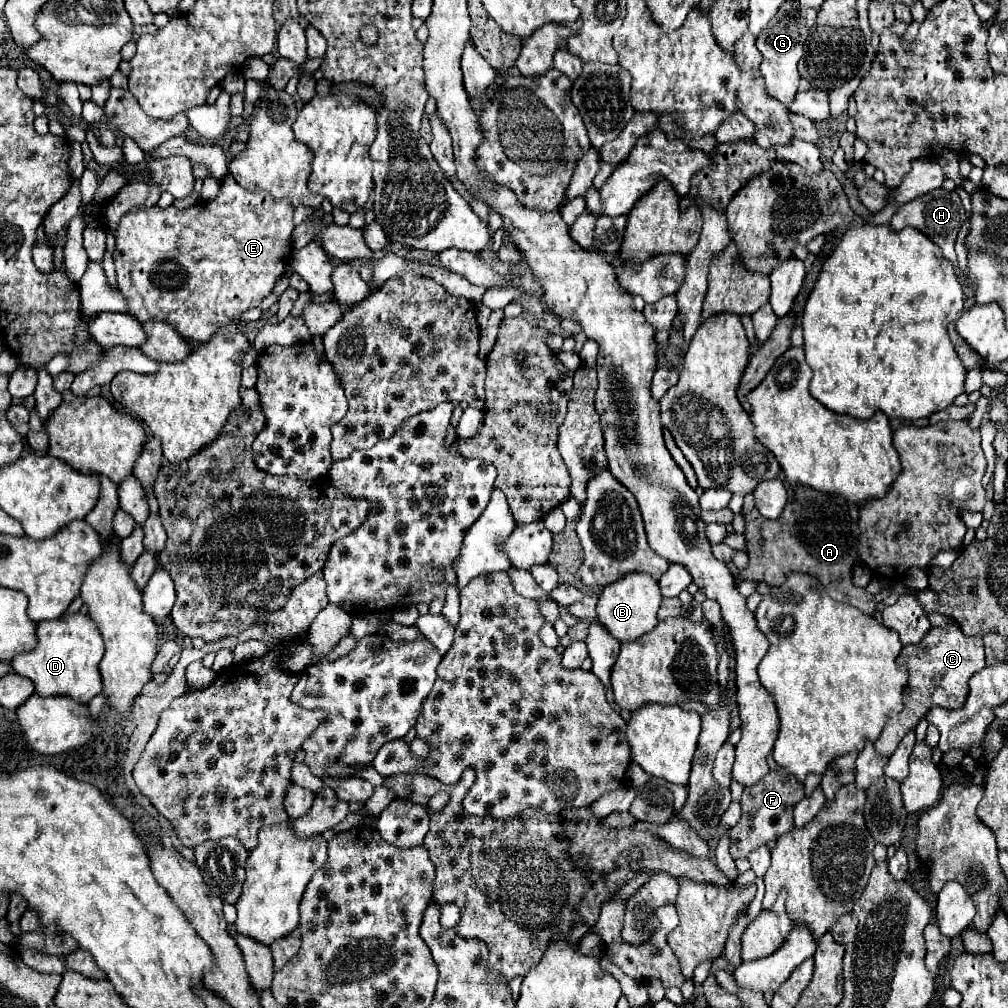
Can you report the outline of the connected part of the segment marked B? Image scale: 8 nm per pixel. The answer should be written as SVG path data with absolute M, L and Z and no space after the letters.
M627 574L603 588L597 604L597 620L619 642L633 642L657 626L657 610L661 606L659 584L649 574Z

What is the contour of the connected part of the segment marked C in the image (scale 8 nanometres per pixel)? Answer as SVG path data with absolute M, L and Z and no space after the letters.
M947 624L939 628L931 628L919 644L903 646L901 656L909 670L909 684L903 690L903 710L899 714L891 714L879 740L875 742L875 750L879 756L891 756L903 736L909 730L915 730L919 720L933 708L941 706L947 710L961 708L965 704L969 692L969 678L985 668L983 640L981 636L965 636L959 624Z

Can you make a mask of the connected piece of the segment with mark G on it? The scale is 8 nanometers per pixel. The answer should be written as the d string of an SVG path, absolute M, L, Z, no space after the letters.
M785 2L777 16L771 20L771 24L761 32L757 38L757 48L763 54L761 60L761 76L765 80L765 92L779 100L783 106L789 106L797 94L799 88L799 72L797 72L797 62L803 56L803 40L807 38L809 30L815 26L817 10L799 10L797 4Z

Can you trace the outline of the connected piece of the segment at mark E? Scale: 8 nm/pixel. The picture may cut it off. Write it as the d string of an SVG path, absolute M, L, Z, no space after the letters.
M227 174L221 180L221 190L219 196L211 202L197 202L195 206L187 208L187 210L177 210L175 206L169 208L147 208L147 210L135 210L129 212L127 216L121 218L117 234L115 234L115 252L113 252L113 260L115 260L115 270L117 270L117 284L121 294L127 300L127 312L133 314L139 322L147 322L147 320L159 320L165 324L171 324L183 338L195 340L199 344L207 342L219 328L227 326L233 318L237 318L239 314L247 312L249 308L255 308L261 304L261 300L271 294L277 278L283 274L283 270L287 268L289 260L291 260L291 232L293 232L293 206L287 200L273 200L273 196L269 196L267 192L251 192L243 186L239 186L235 182L235 178L231 174Z

